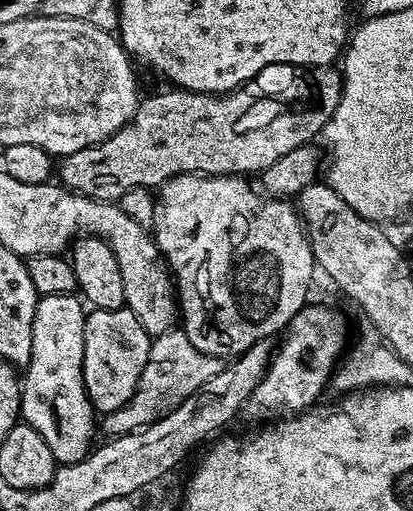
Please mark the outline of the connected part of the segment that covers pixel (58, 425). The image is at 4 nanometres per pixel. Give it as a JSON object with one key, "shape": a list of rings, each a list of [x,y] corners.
{"shape":[[[74,293],[45,294],[40,297],[33,316],[31,359],[21,378],[19,408],[22,421],[41,432],[41,440],[49,444],[59,464],[79,462],[86,458],[96,441],[97,411],[83,383],[83,349],[88,311],[83,310],[82,305],[84,303]]]}

